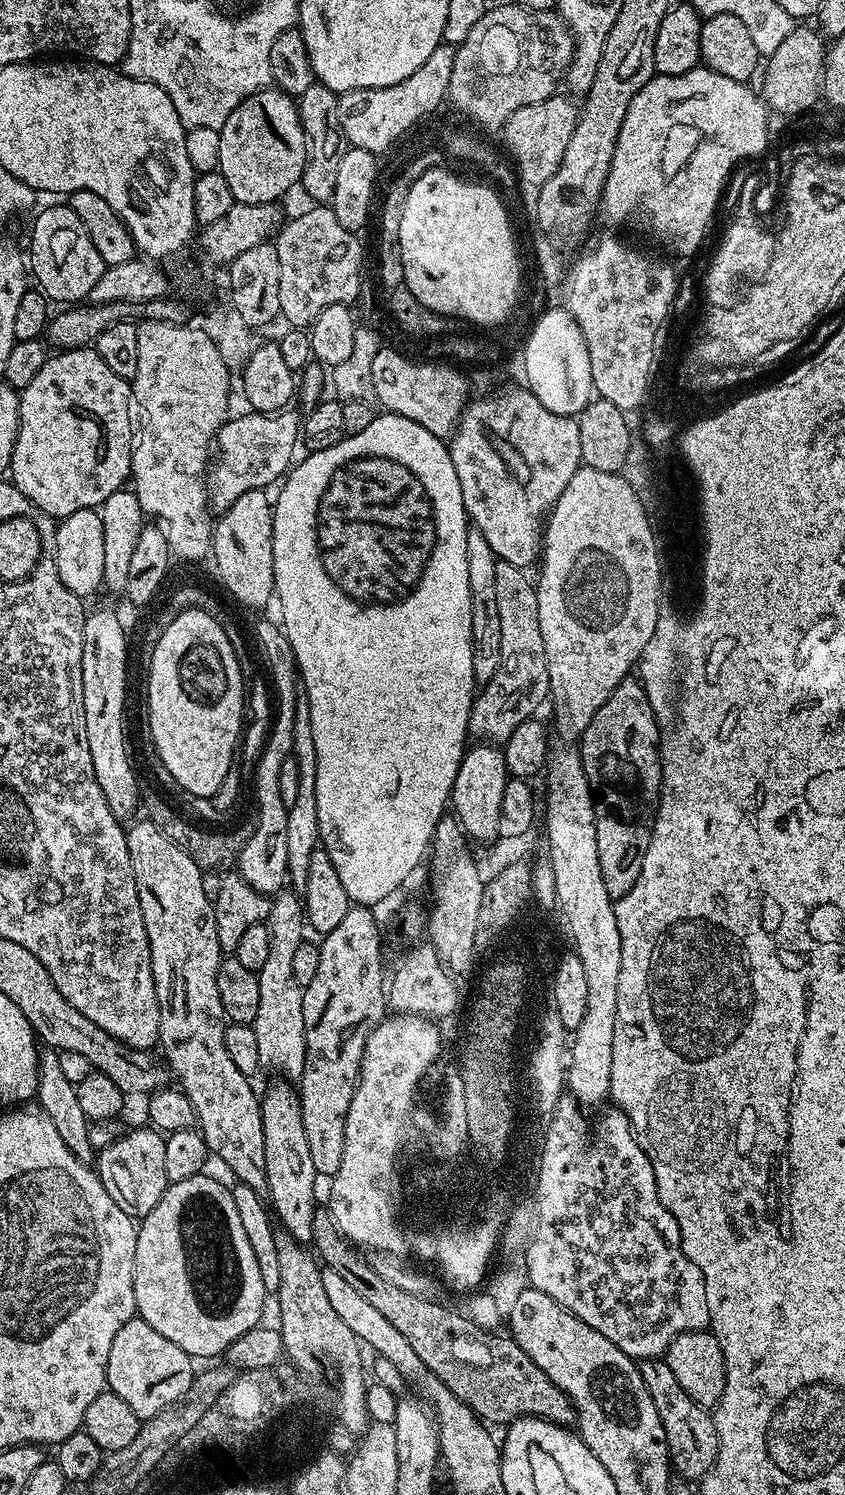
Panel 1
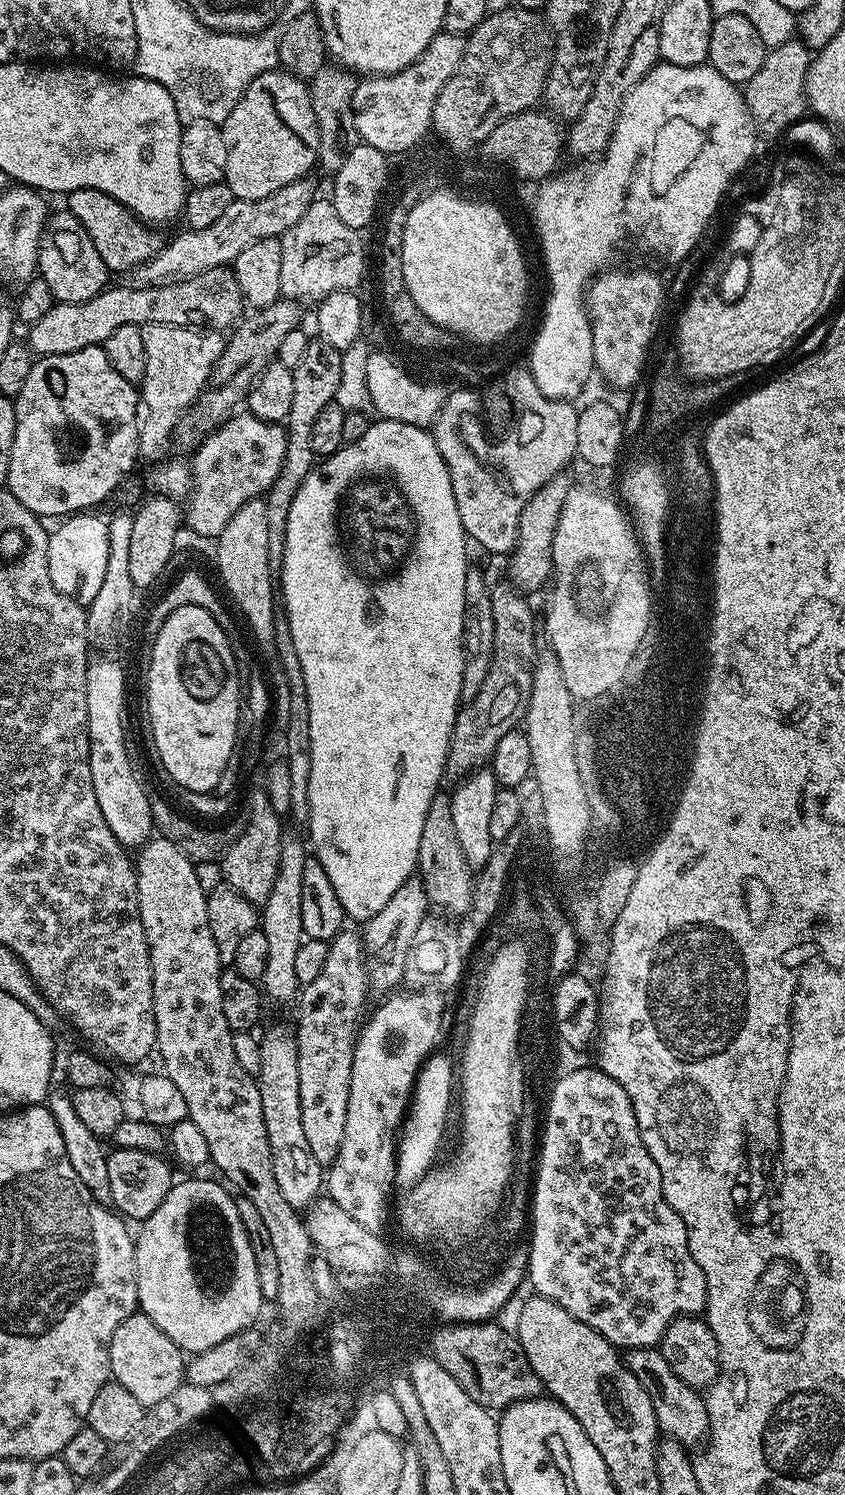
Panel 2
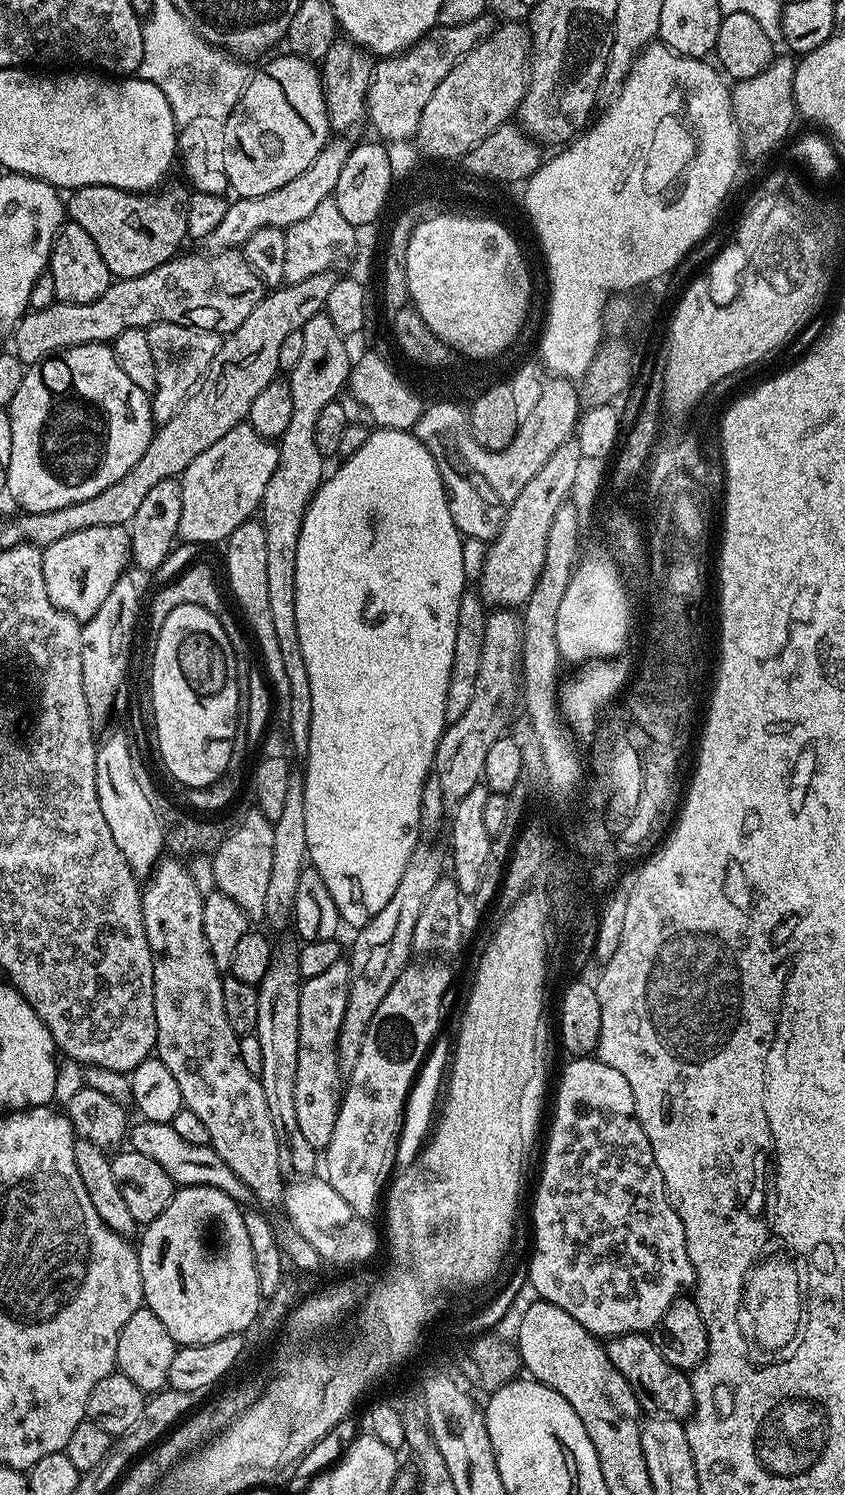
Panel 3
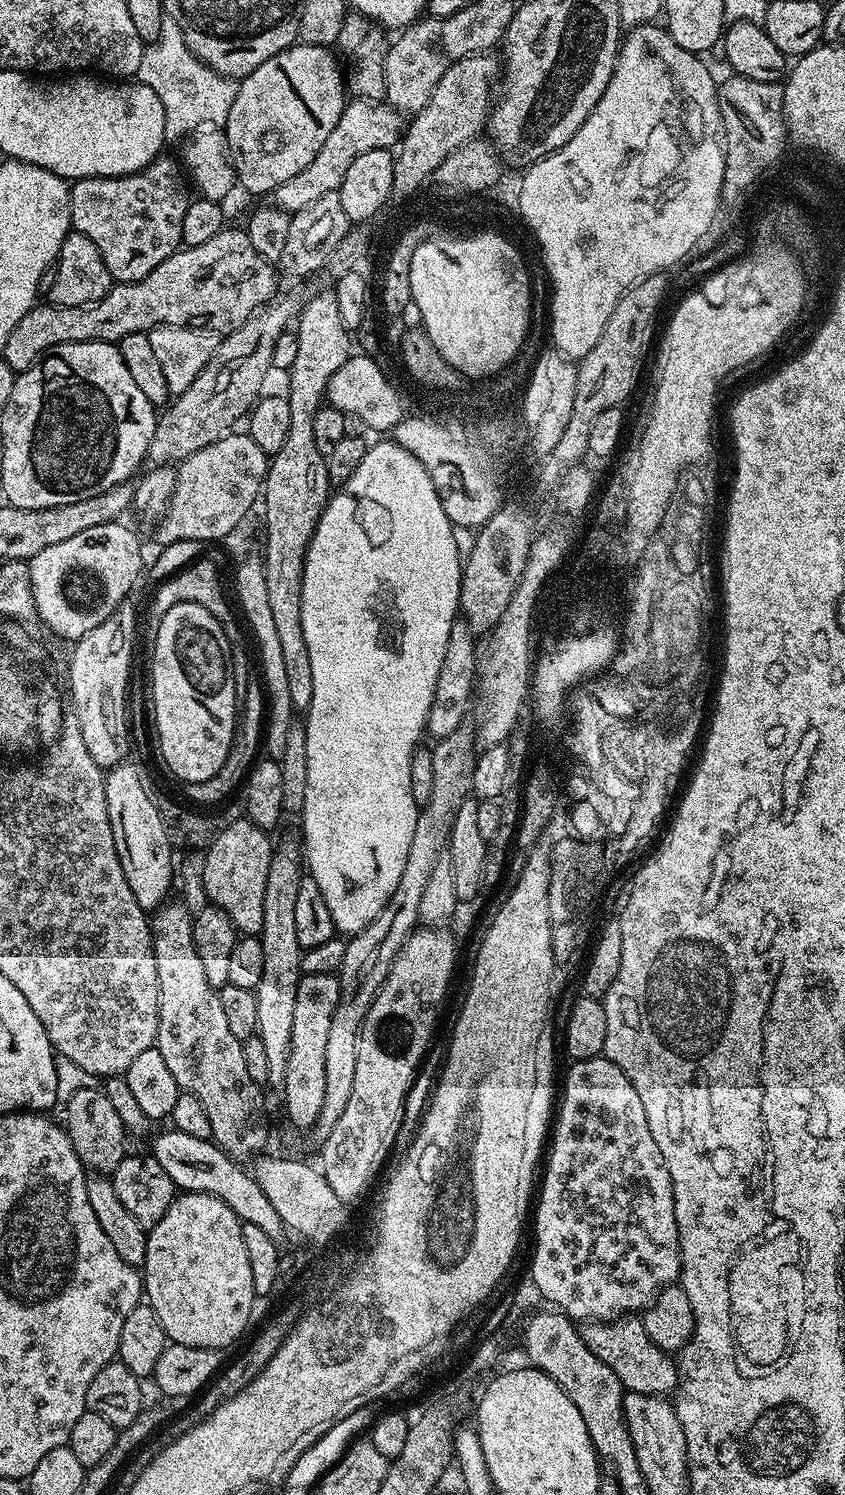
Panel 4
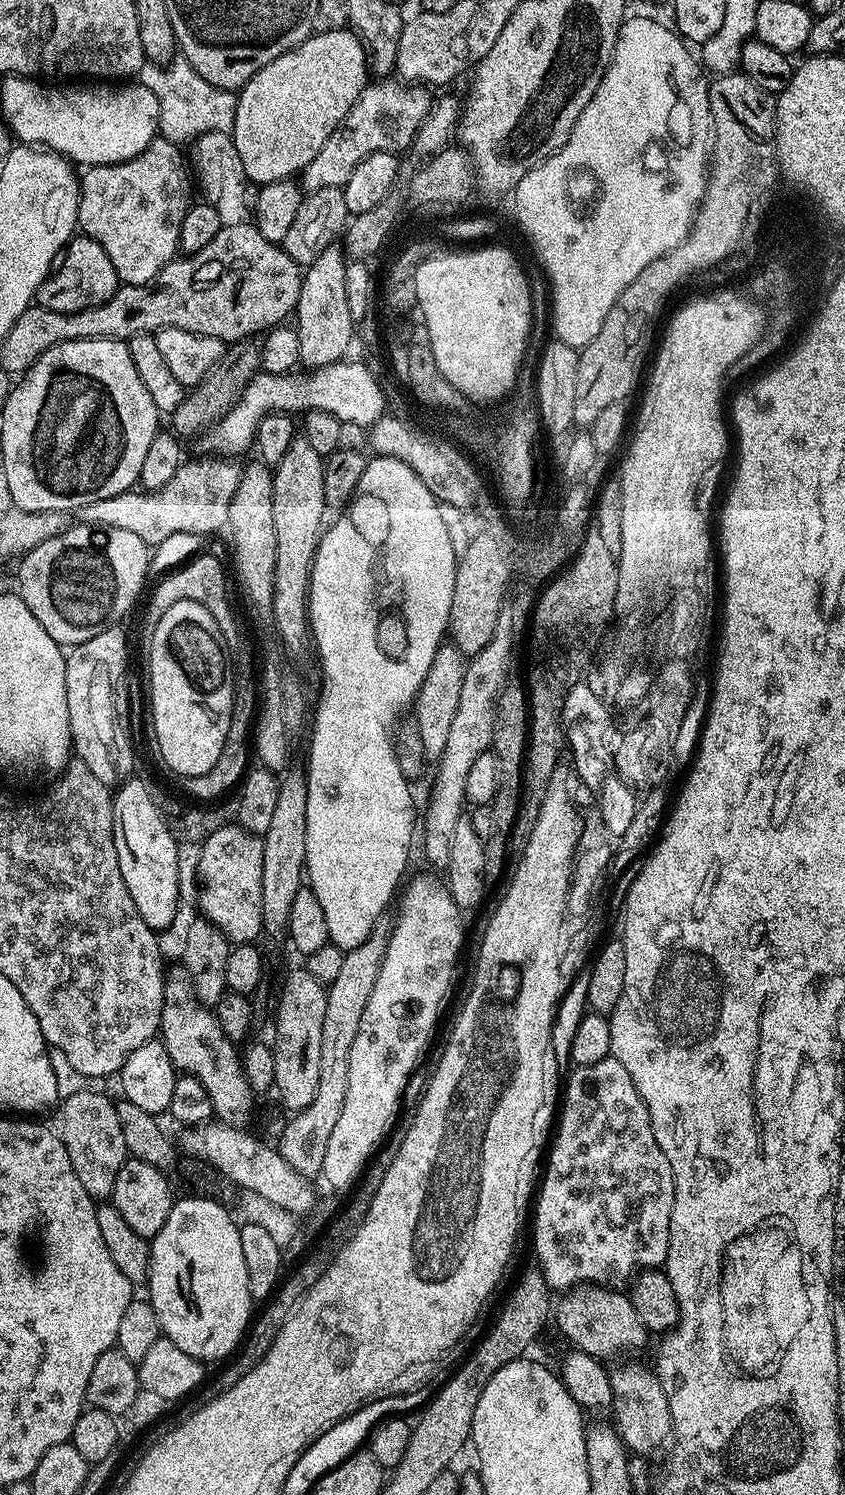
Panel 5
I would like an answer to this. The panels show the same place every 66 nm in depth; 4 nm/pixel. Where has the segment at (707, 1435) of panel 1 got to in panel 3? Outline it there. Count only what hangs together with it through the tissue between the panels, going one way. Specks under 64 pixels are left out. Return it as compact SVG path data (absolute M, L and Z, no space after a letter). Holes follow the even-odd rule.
M635 1332L629 1336L613 1336L607 1341L608 1357L614 1362L618 1374L630 1382L630 1386L640 1397L641 1405L648 1404L653 1413L661 1416L670 1416L673 1420L683 1421L691 1416L696 1407L692 1393L692 1381L687 1371L670 1366L666 1358L658 1350L655 1339L651 1335Z

